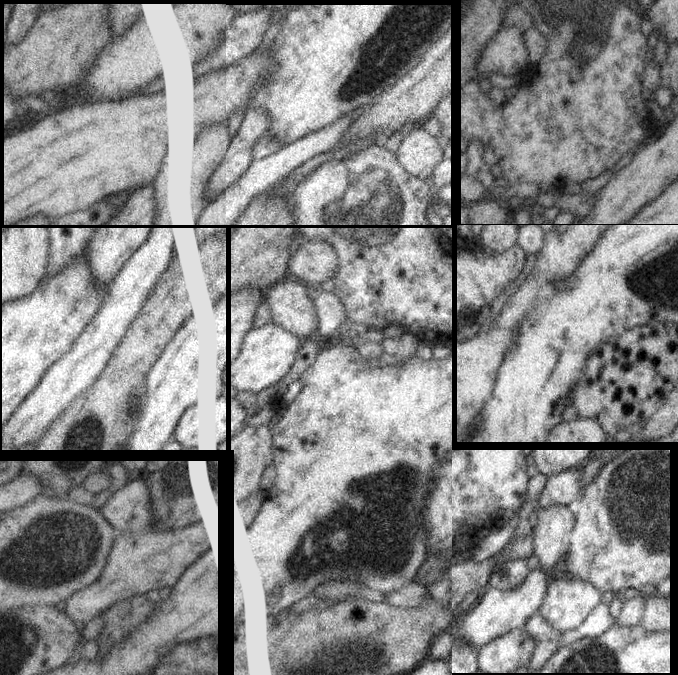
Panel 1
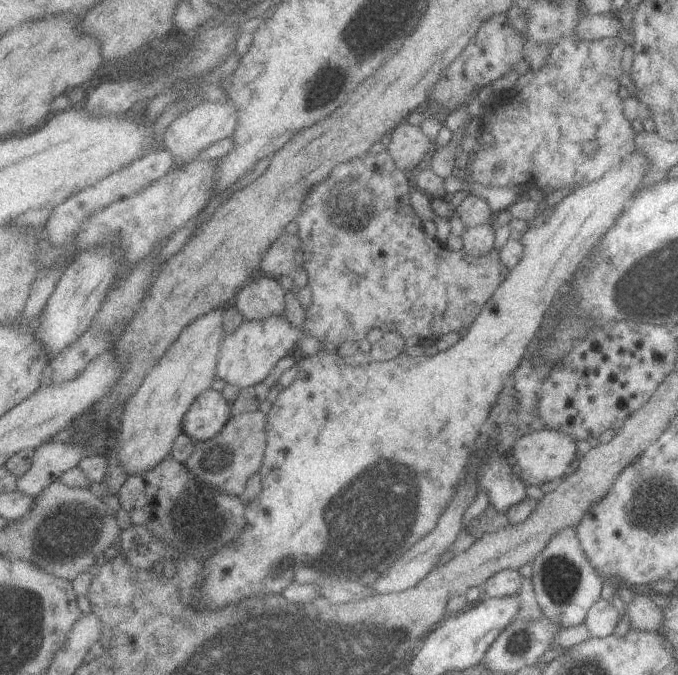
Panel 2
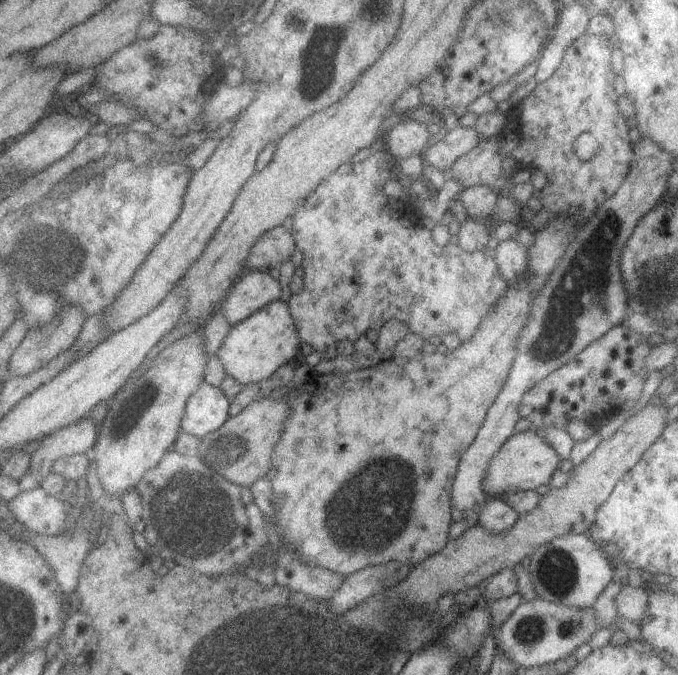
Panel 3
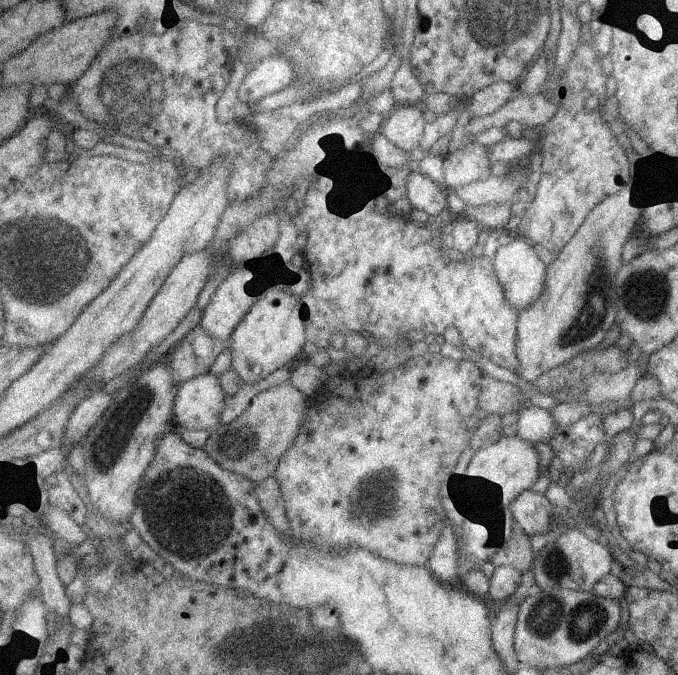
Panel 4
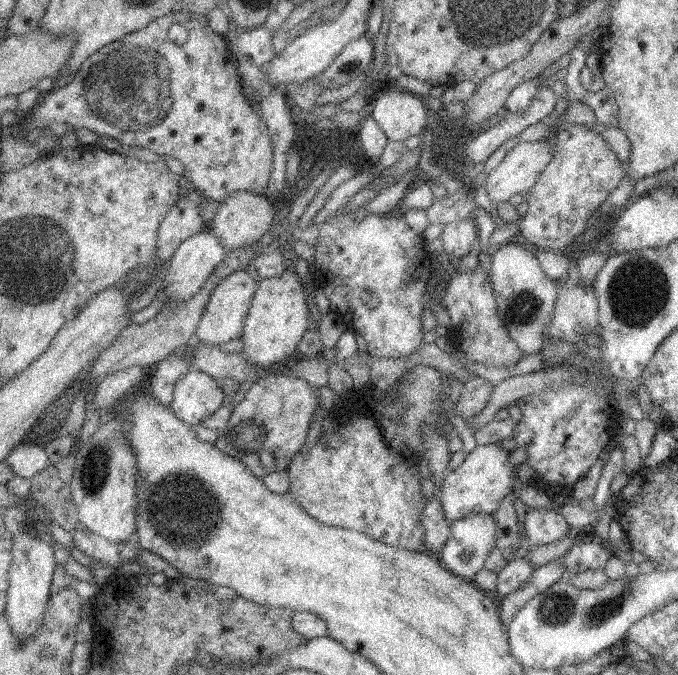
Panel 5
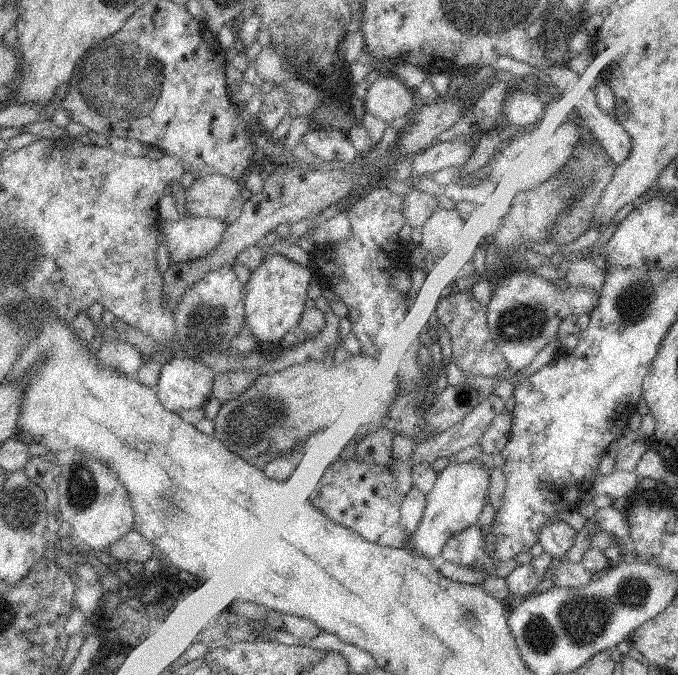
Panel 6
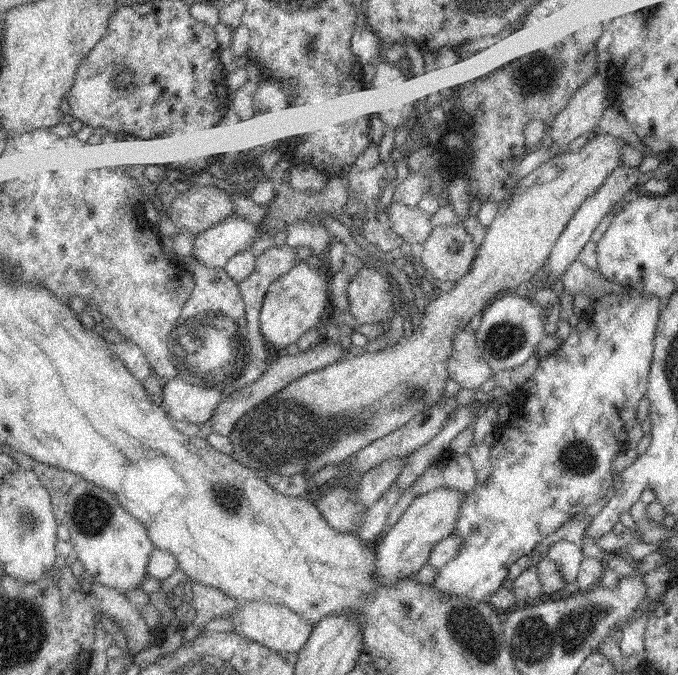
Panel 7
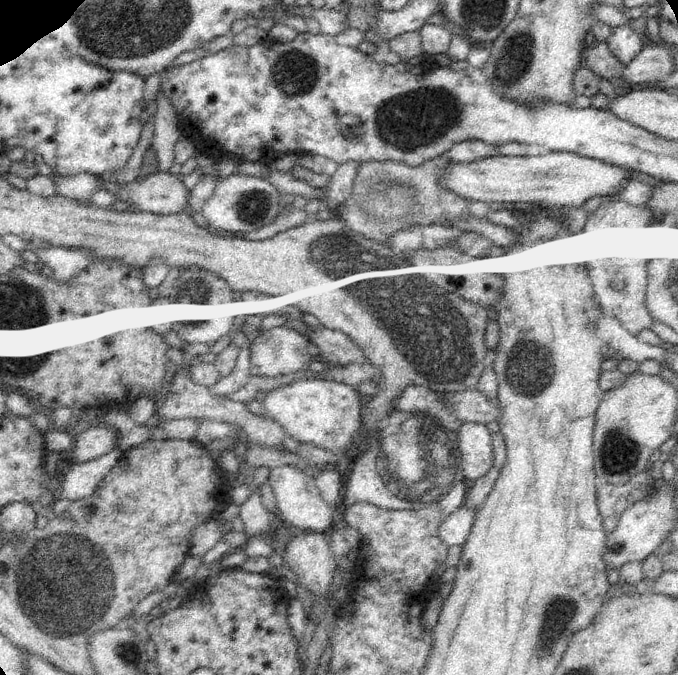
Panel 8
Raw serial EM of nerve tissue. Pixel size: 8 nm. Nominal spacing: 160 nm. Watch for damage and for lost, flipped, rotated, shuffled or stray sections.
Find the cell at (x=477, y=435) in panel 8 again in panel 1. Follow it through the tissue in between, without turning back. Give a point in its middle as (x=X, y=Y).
(x=221, y=418)

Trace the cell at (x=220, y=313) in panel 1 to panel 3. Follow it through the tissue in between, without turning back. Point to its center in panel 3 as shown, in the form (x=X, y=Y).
(x=142, y=422)

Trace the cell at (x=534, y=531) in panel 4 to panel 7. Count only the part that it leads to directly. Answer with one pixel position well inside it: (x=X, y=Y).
(x=566, y=555)

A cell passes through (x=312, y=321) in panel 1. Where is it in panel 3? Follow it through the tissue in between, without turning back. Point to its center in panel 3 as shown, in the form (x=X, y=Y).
(x=255, y=289)

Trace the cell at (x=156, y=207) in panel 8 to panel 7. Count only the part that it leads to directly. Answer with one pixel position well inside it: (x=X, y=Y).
(x=581, y=226)

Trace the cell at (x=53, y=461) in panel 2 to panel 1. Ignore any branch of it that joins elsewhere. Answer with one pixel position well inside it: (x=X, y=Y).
(x=21, y=493)

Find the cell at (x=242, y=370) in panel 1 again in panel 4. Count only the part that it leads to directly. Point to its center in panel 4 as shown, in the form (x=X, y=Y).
(x=271, y=334)

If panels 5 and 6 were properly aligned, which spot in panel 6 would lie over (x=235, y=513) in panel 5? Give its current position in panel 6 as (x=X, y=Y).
(x=226, y=506)

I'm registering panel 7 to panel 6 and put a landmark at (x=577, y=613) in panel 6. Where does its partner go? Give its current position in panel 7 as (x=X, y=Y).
(x=575, y=618)

